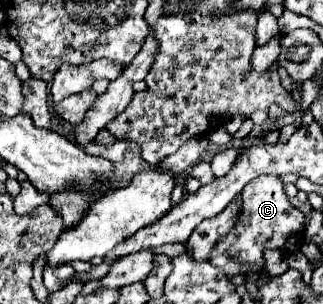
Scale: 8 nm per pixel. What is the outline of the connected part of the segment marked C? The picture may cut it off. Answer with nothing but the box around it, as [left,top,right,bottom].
[209,176,303,278]

